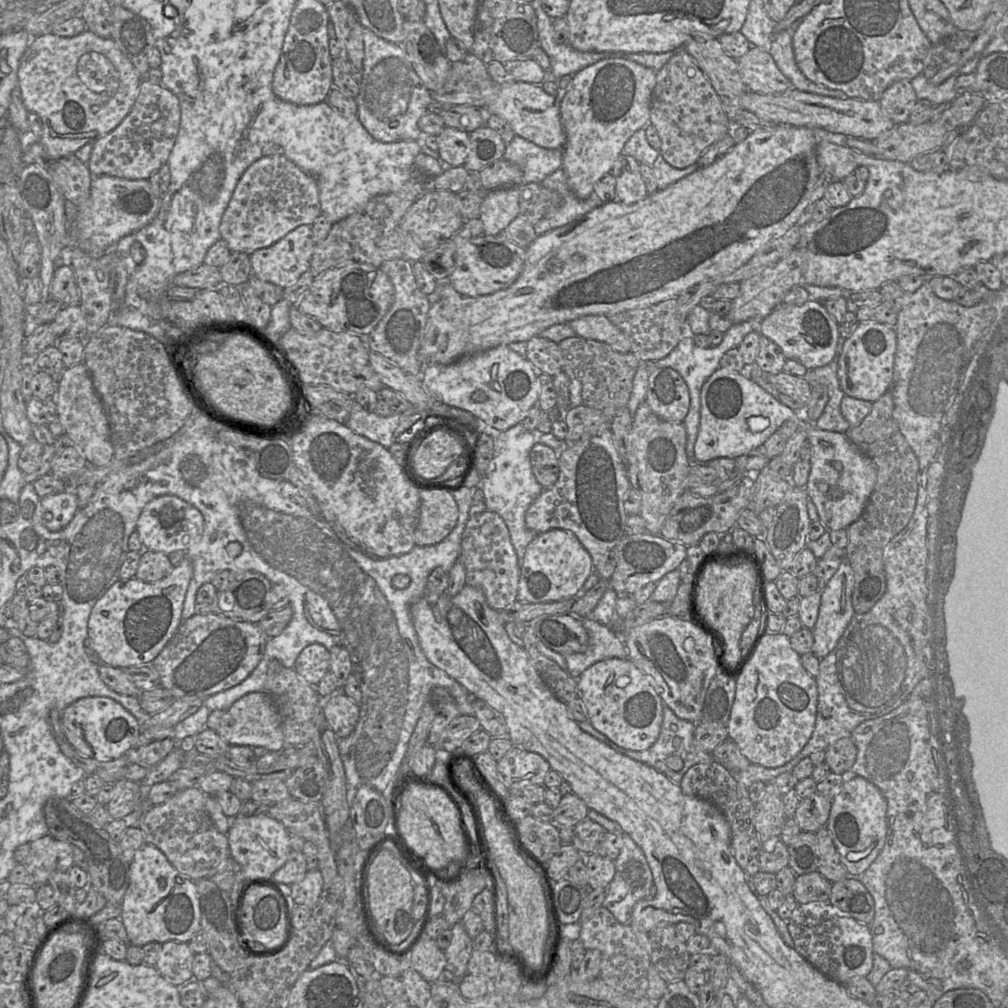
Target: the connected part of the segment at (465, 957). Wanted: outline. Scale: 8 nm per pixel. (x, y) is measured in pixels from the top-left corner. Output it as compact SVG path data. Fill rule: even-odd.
M461 922L454 924L450 930L452 938L449 946L443 950L446 957L446 966L440 979L458 983L468 973L467 965L475 946Z

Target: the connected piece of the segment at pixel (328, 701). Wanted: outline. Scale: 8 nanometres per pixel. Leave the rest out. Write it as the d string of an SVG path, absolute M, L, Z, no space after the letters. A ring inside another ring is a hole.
M337 691L330 697L324 698L323 714L326 724L337 738L344 738L355 729L360 707L342 691Z

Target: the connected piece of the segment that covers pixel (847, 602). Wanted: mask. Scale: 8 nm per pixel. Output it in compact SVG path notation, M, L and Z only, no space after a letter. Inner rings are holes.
M847 558L821 592L815 626L811 629L814 643L812 654L819 659L829 655L856 614L852 605L854 572Z

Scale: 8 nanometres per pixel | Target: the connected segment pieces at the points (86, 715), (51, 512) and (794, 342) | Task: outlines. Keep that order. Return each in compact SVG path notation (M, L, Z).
M83 697L66 707L60 715L62 730L69 744L80 754L101 762L114 760L134 747L142 726L121 704L108 697Z
M73 490L41 497L40 503L45 511L43 524L52 531L60 531L67 526L80 509L77 495Z
M808 299L802 304L780 304L769 315L761 319L758 332L776 343L786 359L797 360L809 370L826 366L833 360L839 340L839 323L830 315L823 302Z

